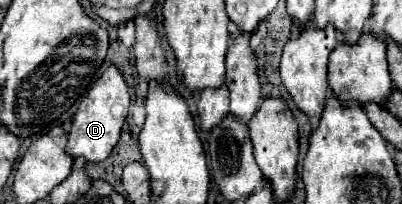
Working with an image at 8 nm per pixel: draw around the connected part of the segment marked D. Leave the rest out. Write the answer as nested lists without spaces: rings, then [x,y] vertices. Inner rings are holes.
[[[112,65],[92,85],[92,89],[82,99],[76,115],[72,117],[72,127],[68,131],[66,153],[70,157],[74,157],[74,159],[76,157],[84,157],[88,163],[104,161],[112,153],[112,149],[116,147],[116,143],[120,139],[120,131],[122,131],[124,119],[128,115],[128,107],[130,107],[128,87],[124,83],[122,73]]]

